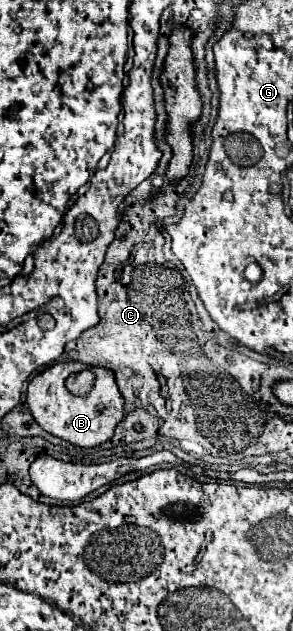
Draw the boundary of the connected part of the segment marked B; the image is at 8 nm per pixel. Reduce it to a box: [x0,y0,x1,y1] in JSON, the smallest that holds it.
[28,362,124,448]

